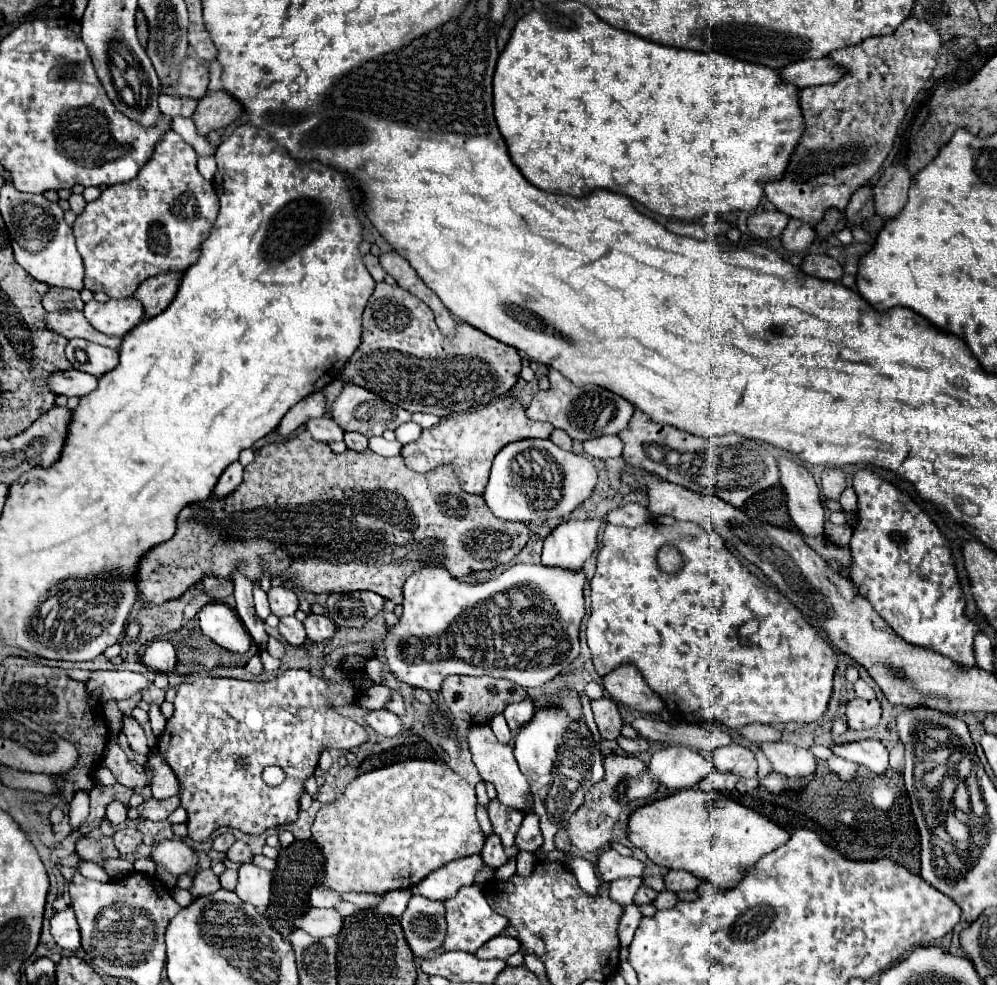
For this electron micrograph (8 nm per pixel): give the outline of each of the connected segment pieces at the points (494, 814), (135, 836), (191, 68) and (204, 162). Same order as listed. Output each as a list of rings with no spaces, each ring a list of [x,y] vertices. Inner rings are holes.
[[[491,800],[487,806],[487,812],[489,812],[493,832],[497,836],[501,836],[501,842],[505,848],[511,848],[515,844],[515,834],[525,818],[525,812],[509,808],[509,806],[501,804],[499,800]]]
[[[125,828],[125,830],[117,830],[113,834],[113,844],[119,850],[119,854],[135,852],[141,842],[143,842],[143,834],[137,828]]]
[[[187,58],[183,62],[183,68],[181,68],[181,80],[179,80],[179,84],[173,86],[173,88],[163,88],[161,86],[161,92],[169,94],[169,96],[203,98],[205,92],[207,92],[207,84],[209,84],[207,68],[199,60]]]
[[[201,156],[199,158],[199,172],[205,180],[213,180],[217,166],[215,166],[215,156]]]

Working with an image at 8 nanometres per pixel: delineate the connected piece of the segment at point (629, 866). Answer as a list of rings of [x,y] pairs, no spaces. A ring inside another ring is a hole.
[[[605,848],[597,860],[597,870],[605,882],[613,882],[617,878],[641,876],[643,864],[637,858],[625,858],[613,848]]]

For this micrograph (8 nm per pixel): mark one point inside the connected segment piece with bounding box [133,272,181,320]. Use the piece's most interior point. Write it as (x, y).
(155, 295)

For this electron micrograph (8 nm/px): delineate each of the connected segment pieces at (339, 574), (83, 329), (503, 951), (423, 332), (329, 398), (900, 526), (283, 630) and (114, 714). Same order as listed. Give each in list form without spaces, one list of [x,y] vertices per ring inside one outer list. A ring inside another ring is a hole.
[[[307,430],[299,432],[297,436],[283,440],[283,442],[275,442],[275,444],[267,444],[263,448],[259,448],[259,454],[255,456],[253,464],[249,464],[245,468],[243,474],[243,484],[237,488],[235,494],[229,494],[227,498],[219,498],[215,500],[213,496],[207,498],[205,502],[193,502],[189,506],[185,506],[177,518],[177,532],[171,540],[167,540],[165,544],[153,548],[147,556],[143,556],[141,564],[139,564],[139,572],[137,572],[137,586],[139,592],[145,596],[147,602],[153,604],[163,604],[167,600],[179,598],[179,594],[183,594],[189,586],[197,584],[199,580],[203,580],[203,576],[207,574],[215,574],[221,578],[229,578],[231,572],[239,566],[239,570],[249,576],[253,582],[259,582],[261,578],[261,560],[267,562],[269,574],[271,576],[279,576],[285,580],[295,580],[295,584],[303,590],[309,592],[351,592],[351,590],[371,590],[381,594],[383,598],[393,600],[395,604],[403,602],[403,582],[407,580],[407,576],[411,576],[413,572],[417,572],[423,566],[443,566],[447,568],[455,578],[461,578],[469,572],[479,572],[479,570],[491,570],[499,564],[511,562],[521,548],[527,544],[529,540],[529,528],[523,522],[507,522],[501,520],[497,516],[491,514],[491,510],[485,508],[483,496],[475,496],[475,494],[467,494],[459,488],[459,480],[457,476],[451,472],[451,468],[437,468],[429,474],[417,474],[411,472],[401,456],[395,458],[383,458],[375,452],[371,452],[369,448],[363,452],[355,452],[355,450],[345,450],[341,454],[331,452],[331,448],[325,442],[317,442]]]
[[[79,310],[49,312],[49,314],[45,314],[45,326],[47,326],[47,330],[61,334],[67,340],[85,338],[89,342],[109,346],[109,348],[115,348],[115,350],[121,346],[121,338],[113,338],[113,336],[105,336],[105,334],[97,332],[91,324],[87,324],[85,316]]]
[[[497,936],[491,938],[487,944],[483,944],[483,948],[479,948],[479,952],[475,952],[477,958],[499,958],[499,960],[507,960],[511,954],[515,954],[521,948],[521,944],[511,938],[511,936]]]
[[[379,282],[363,312],[363,342],[345,364],[341,378],[379,394],[407,412],[429,412],[443,418],[453,412],[465,412],[469,408],[487,404],[489,400],[507,394],[515,386],[519,372],[521,356],[515,348],[495,338],[487,338],[487,334],[477,332],[465,322],[457,322],[457,334],[453,338],[443,336],[435,324],[431,308],[423,300],[397,284],[389,286]]]
[[[333,380],[329,382],[321,392],[325,396],[325,402],[327,402],[327,408],[325,408],[325,414],[331,414],[331,406],[335,402],[335,398],[341,394],[341,388],[343,388],[343,382],[341,380]]]
[[[859,470],[853,478],[853,488],[857,492],[859,504],[857,522],[853,526],[853,538],[849,542],[851,566],[847,578],[857,586],[859,594],[871,602],[875,612],[883,620],[887,620],[895,634],[901,636],[905,642],[945,654],[957,664],[975,666],[973,640],[981,632],[981,628],[965,616],[965,594],[959,586],[959,576],[955,570],[949,540],[941,534],[941,530],[929,518],[929,514],[923,512],[907,492],[879,478],[871,470]],[[893,532],[903,534],[905,540],[897,542],[893,538]]]
[[[285,616],[279,620],[279,634],[289,646],[301,646],[307,640],[305,628],[295,616]]]
[[[111,700],[111,702],[103,702],[103,710],[105,710],[105,720],[109,724],[109,728],[113,732],[121,732],[121,718],[123,718],[123,712],[117,708],[117,704]]]

